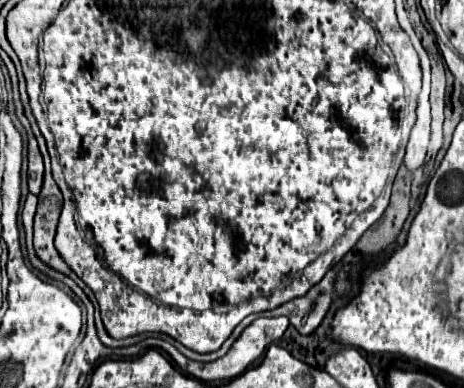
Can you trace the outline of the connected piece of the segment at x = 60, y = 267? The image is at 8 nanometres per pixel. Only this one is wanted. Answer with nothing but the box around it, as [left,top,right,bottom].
[34,183,92,295]

